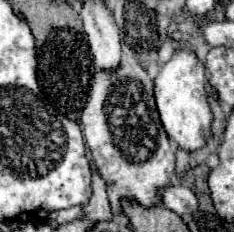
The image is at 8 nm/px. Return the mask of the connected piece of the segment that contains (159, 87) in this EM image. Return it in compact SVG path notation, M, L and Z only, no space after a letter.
M178 48L154 78L154 98L168 136L182 150L198 150L206 144L212 112L206 102L206 70L190 48Z

